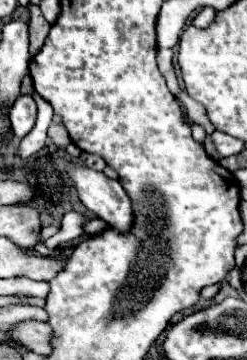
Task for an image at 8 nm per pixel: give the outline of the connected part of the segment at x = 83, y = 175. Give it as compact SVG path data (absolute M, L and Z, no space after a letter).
M69 164L67 174L71 176L79 200L101 220L127 232L133 224L133 210L127 192L117 180L107 178L103 172L87 166Z

